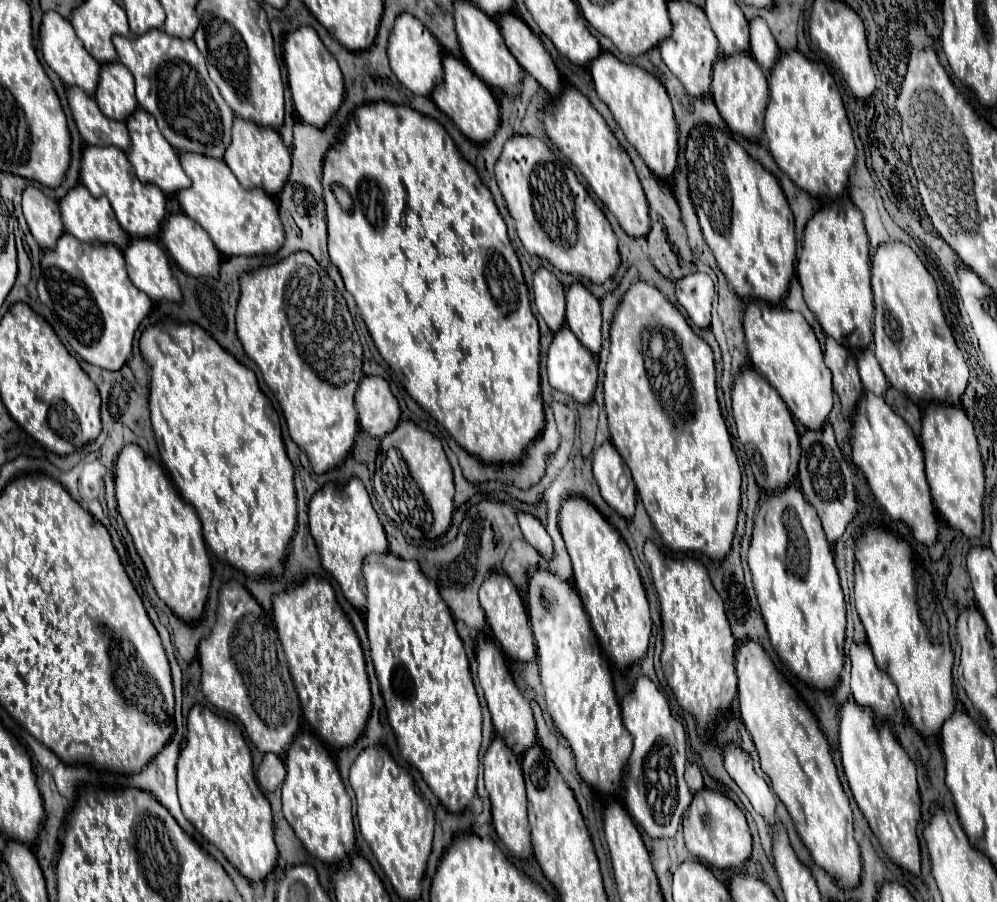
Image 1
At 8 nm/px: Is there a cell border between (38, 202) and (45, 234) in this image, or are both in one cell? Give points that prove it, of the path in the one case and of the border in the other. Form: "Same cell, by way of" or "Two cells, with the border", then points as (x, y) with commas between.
Same cell, by way of (42, 217)

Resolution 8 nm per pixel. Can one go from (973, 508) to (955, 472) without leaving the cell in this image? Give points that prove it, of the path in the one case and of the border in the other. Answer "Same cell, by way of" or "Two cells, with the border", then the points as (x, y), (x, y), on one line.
Same cell, by way of (967, 503), (965, 494)

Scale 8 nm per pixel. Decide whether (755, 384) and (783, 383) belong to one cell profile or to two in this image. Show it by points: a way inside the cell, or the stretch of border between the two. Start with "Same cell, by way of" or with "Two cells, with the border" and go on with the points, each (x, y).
Two cells, with the border (751, 366), (761, 376), (765, 377), (768, 385), (771, 385), (772, 389), (776, 390), (776, 393), (779, 394), (790, 410)

